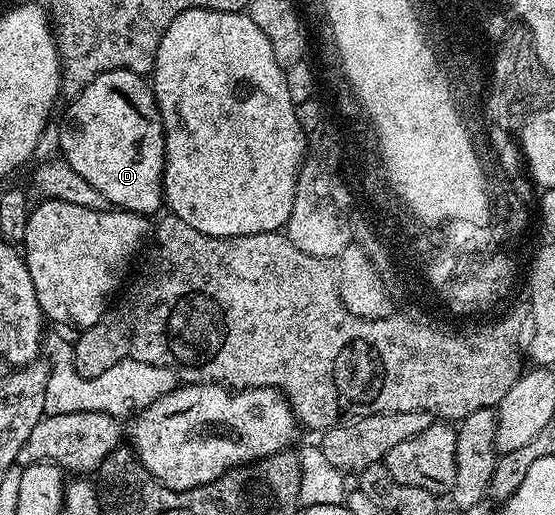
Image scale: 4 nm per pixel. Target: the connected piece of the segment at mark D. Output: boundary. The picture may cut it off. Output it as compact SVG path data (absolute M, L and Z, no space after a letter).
M111 70L98 76L90 84L86 84L84 91L77 98L71 99L67 105L68 111L64 114L64 123L60 126L60 150L64 153L61 154L63 161L67 162L70 168L74 168L74 172L78 172L78 176L82 176L82 180L86 180L86 184L90 184L90 188L98 188L98 192L102 192L102 196L106 196L109 207L129 210L145 216L152 216L156 209L161 209L164 201L164 125L162 116L158 112L156 98L152 94L151 85L141 75L129 70Z

